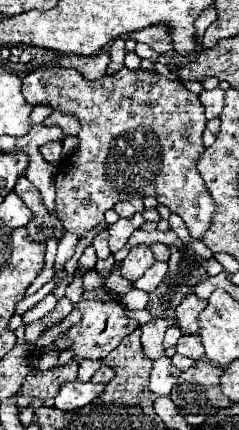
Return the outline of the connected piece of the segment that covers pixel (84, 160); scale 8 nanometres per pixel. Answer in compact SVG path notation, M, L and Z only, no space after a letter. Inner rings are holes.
M50 67L50 69L36 69L32 73L28 73L22 81L22 93L26 97L26 101L30 105L44 105L44 107L50 107L50 109L58 109L58 111L64 111L64 113L70 113L74 115L78 121L80 121L80 133L78 133L78 149L74 153L70 153L66 159L62 159L60 167L58 167L58 173L56 173L56 215L60 217L60 221L64 223L64 229L70 231L70 233L76 233L80 239L84 239L90 231L94 231L102 221L104 221L104 211L106 209L112 209L118 201L126 201L126 199L134 199L134 195L138 197L150 197L154 195L158 199L158 203L166 205L172 213L180 215L186 225L188 225L188 231L194 239L202 239L202 235L208 231L210 223L212 223L212 217L214 217L214 199L212 195L206 191L206 185L202 181L202 177L198 175L198 169L196 169L196 163L198 163L198 157L200 153L204 151L204 143L202 143L202 131L204 131L204 125L206 125L206 117L204 117L204 107L198 99L196 93L188 91L186 85L180 81L180 79L168 79L156 71L146 71L146 69L128 69L128 67L122 67L118 73L114 75L104 75L102 79L98 81L88 81L82 77L82 73L74 71L74 69L62 69L62 67Z

